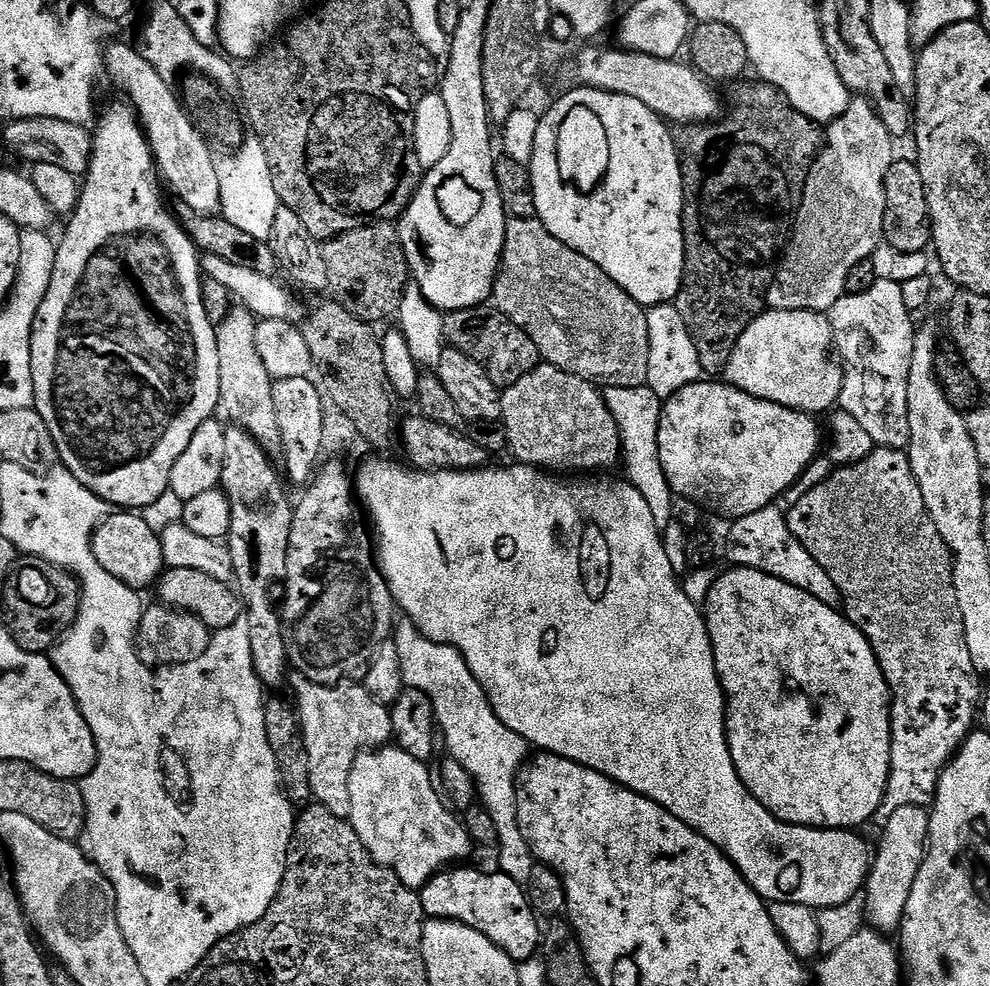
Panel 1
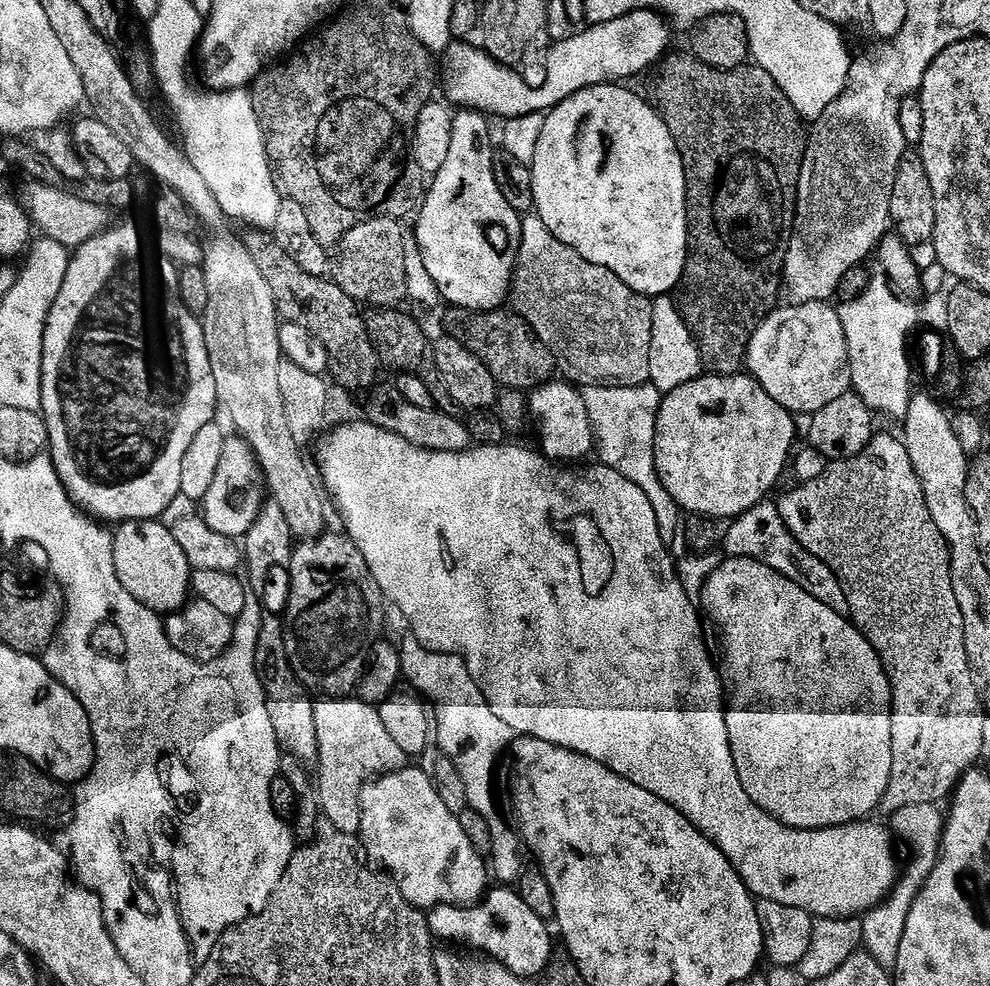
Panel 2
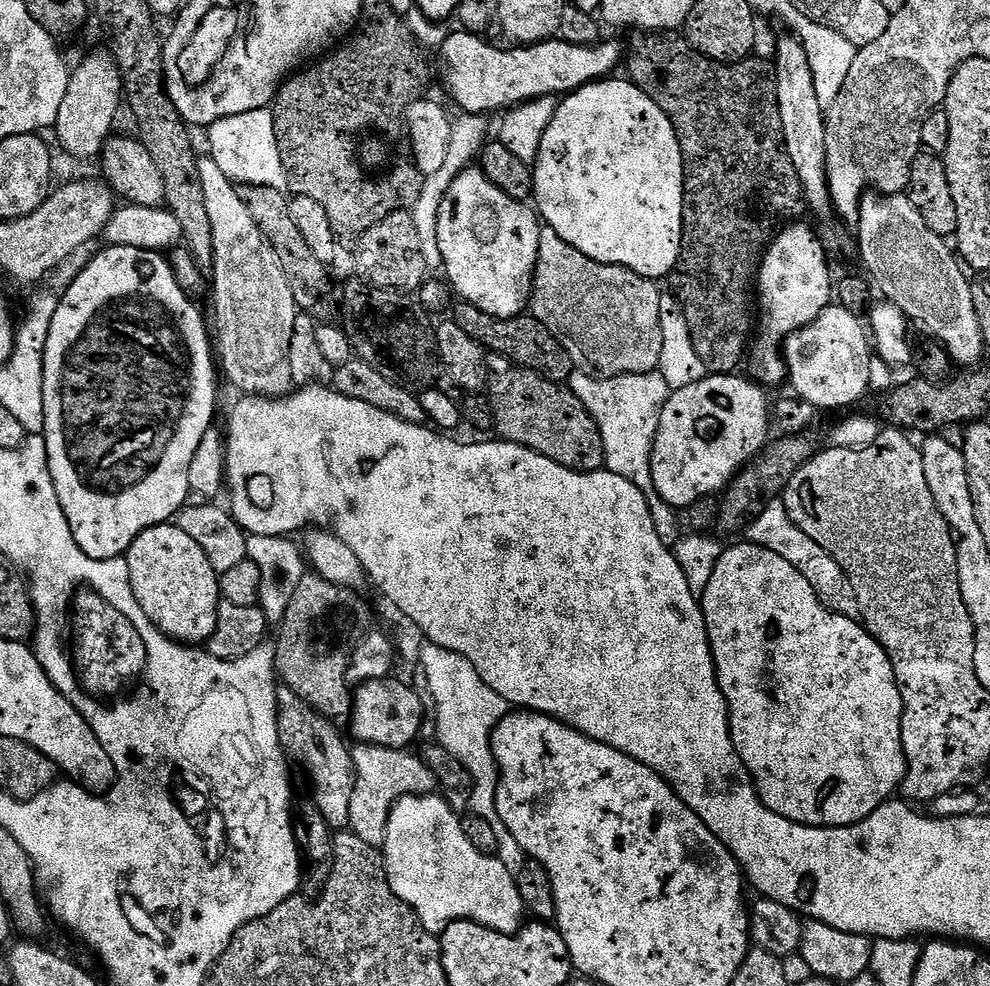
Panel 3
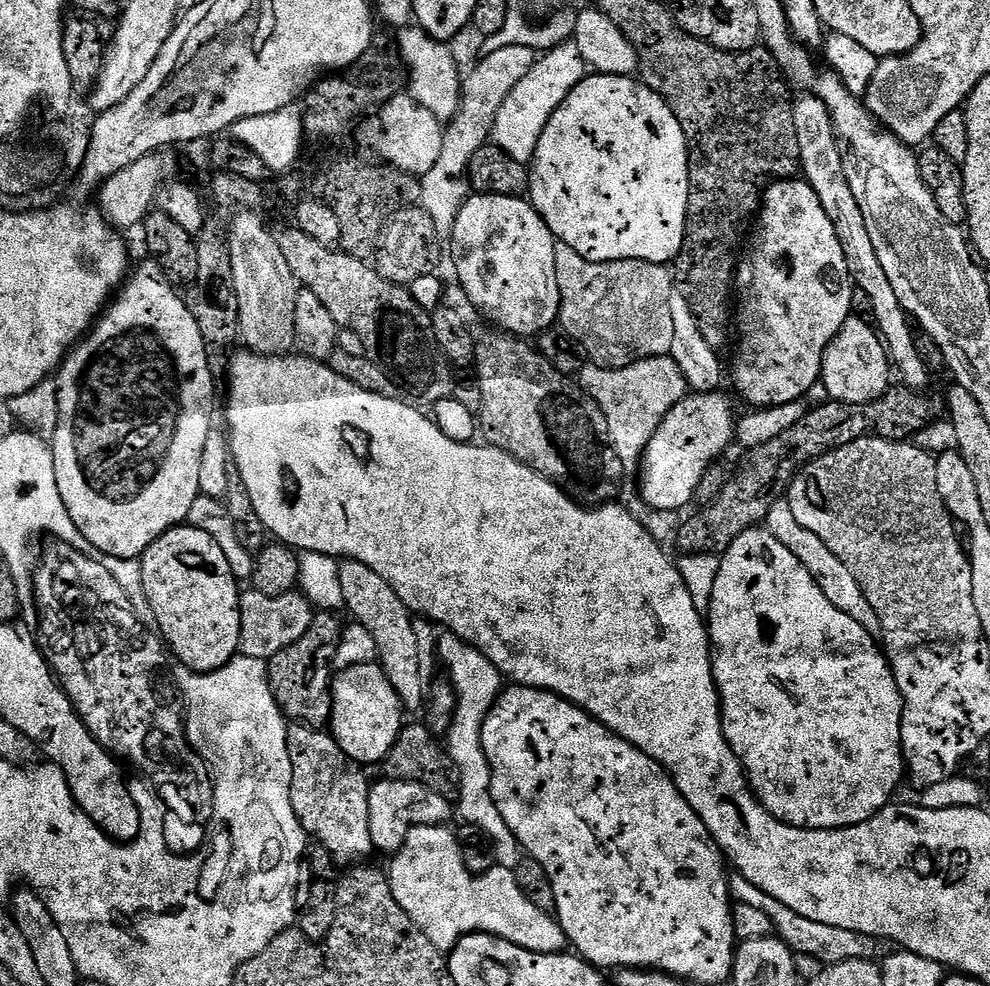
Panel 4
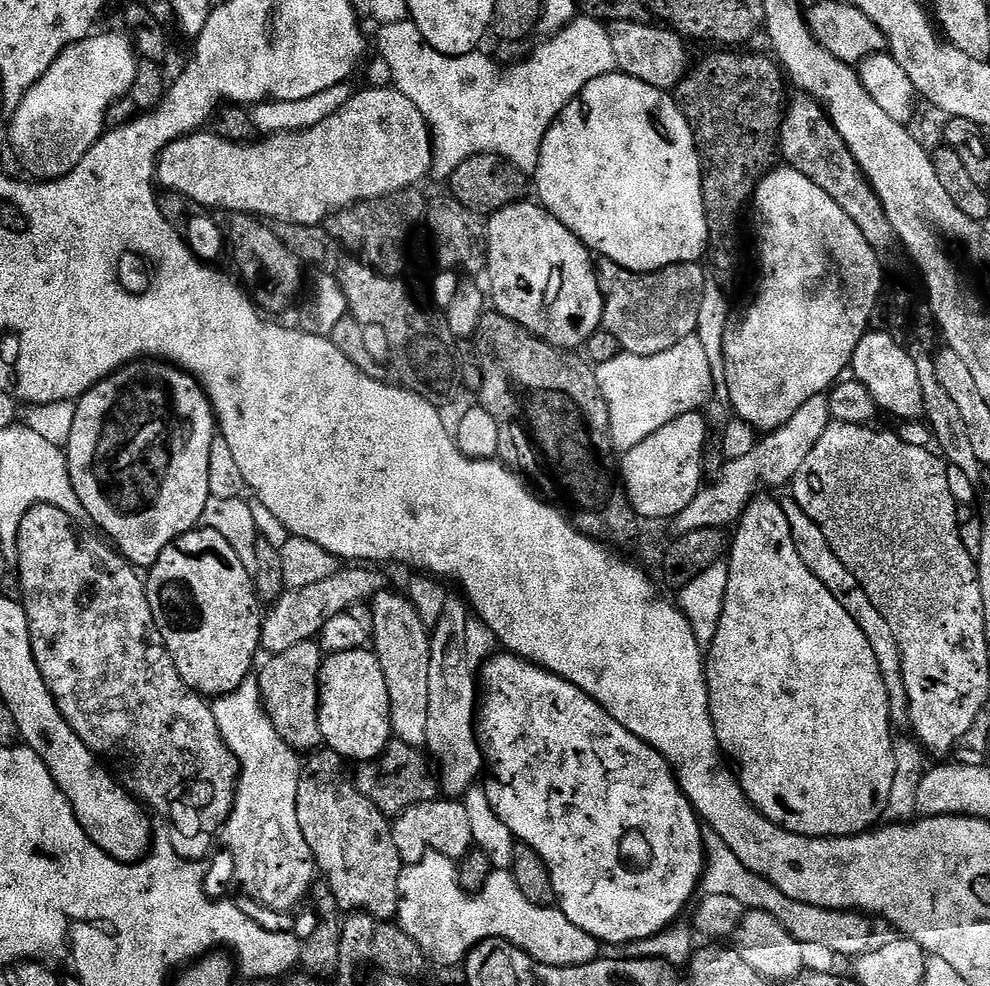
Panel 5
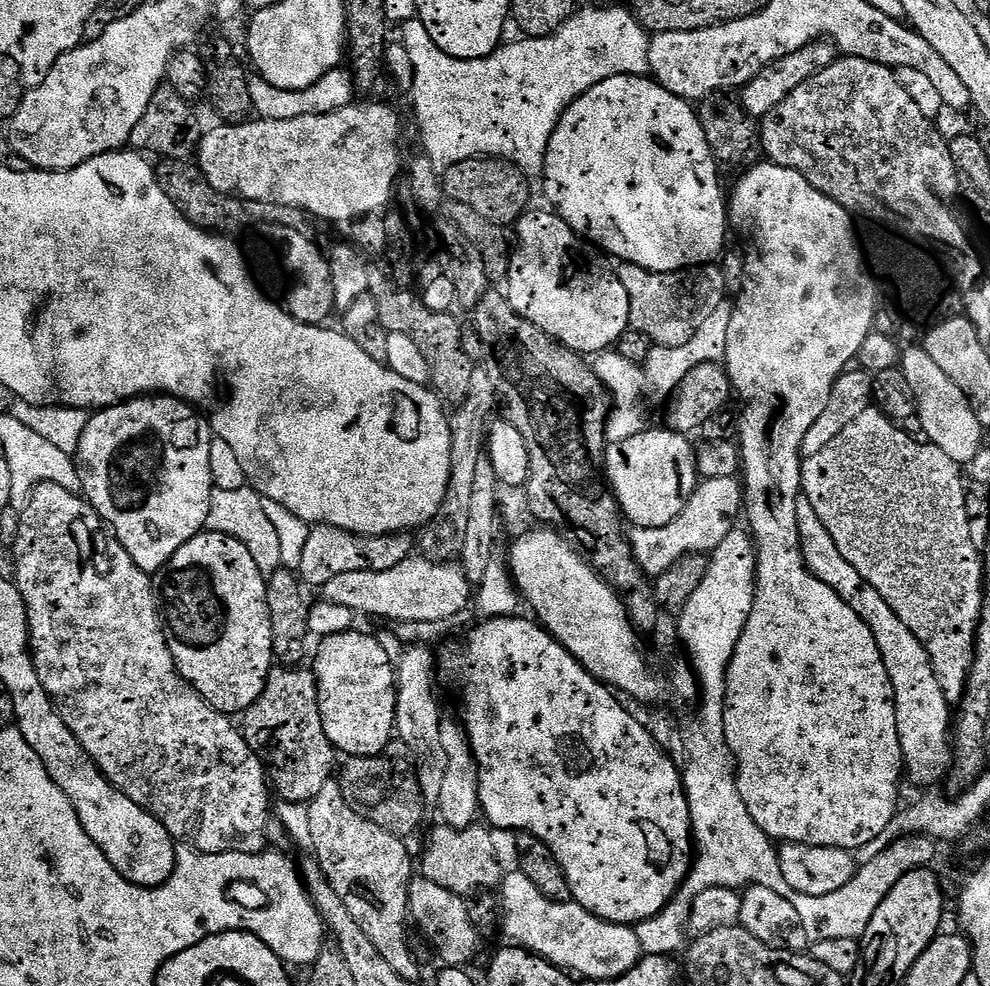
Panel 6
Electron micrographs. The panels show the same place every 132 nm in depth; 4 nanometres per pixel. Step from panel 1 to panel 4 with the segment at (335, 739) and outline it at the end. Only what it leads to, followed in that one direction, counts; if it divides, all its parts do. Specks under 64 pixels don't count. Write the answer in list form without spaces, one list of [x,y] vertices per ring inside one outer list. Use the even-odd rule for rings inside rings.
[[[391,778],[383,779],[377,784],[375,781],[368,790],[370,838],[372,847],[377,853],[395,854],[406,842],[406,834],[410,829],[418,826],[434,826],[435,824],[444,826],[449,823],[448,819],[454,816],[453,805],[446,798],[442,798],[442,794],[434,794],[434,790],[414,782]]]

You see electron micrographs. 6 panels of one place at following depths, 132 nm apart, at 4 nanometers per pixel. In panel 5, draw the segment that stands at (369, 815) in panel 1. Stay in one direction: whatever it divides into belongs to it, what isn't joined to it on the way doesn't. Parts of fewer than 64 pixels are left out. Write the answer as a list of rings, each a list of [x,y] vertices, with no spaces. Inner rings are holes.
[[[428,852],[417,864],[407,865],[400,872],[398,923],[431,963],[433,960],[436,964],[463,965],[468,953],[483,940],[508,940],[527,956],[559,968],[589,964],[601,955],[600,941],[574,926],[559,907],[534,906],[518,890],[511,871],[493,871],[483,890],[469,894],[462,890],[456,870],[457,865],[450,858]]]

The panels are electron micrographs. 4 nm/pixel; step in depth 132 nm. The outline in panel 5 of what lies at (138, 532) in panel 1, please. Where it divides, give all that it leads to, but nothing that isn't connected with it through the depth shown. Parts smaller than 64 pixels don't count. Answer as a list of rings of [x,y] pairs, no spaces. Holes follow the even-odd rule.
[[[201,527],[199,530],[179,536],[146,572],[144,586],[150,614],[154,614],[154,622],[158,626],[158,634],[162,634],[162,642],[186,686],[205,698],[217,698],[238,690],[244,681],[249,679],[252,663],[256,660],[256,652],[260,647],[261,609],[256,609],[258,597],[254,587],[253,573],[230,550],[230,542],[222,538],[214,530]]]

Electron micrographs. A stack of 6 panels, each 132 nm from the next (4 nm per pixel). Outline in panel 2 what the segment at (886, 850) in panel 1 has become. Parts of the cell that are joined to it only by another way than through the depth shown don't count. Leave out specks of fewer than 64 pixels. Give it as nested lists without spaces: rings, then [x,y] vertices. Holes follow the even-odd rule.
[[[919,803],[918,806],[903,807],[890,816],[890,828],[897,837],[900,836],[912,847],[913,860],[909,862],[908,869],[903,869],[890,897],[884,903],[877,905],[871,912],[863,917],[864,942],[863,947],[878,965],[887,970],[895,969],[898,962],[899,950],[902,947],[902,934],[906,934],[907,919],[910,910],[924,889],[924,883],[930,878],[936,860],[940,857],[940,845],[944,842],[945,813],[940,813],[936,804]]]

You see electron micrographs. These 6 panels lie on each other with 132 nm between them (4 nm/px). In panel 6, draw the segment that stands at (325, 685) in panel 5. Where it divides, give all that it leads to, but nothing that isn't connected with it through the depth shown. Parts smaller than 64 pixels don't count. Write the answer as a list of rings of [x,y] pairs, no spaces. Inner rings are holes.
[[[349,630],[347,632],[330,634],[323,637],[319,641],[320,644],[316,648],[316,661],[310,664],[312,673],[316,675],[316,693],[318,694],[318,710],[322,714],[322,730],[326,734],[326,738],[330,738],[333,748],[337,753],[343,754],[345,757],[350,756],[378,756],[385,751],[384,748],[388,743],[393,742],[394,733],[396,731],[395,724],[395,704],[396,704],[396,671],[394,669],[393,657],[388,657],[388,652],[375,640],[372,636],[367,636],[364,632],[356,632],[357,630]]]

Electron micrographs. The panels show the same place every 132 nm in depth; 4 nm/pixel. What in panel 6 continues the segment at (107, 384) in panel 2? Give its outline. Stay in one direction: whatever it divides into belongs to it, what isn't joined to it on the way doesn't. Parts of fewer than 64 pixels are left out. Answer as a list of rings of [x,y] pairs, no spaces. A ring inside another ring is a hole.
[[[138,396],[89,415],[74,457],[80,471],[82,495],[143,572],[159,572],[190,538],[205,531],[206,514],[210,514],[210,498],[214,491],[210,474],[212,439],[214,433],[207,419],[191,404],[175,396]]]

